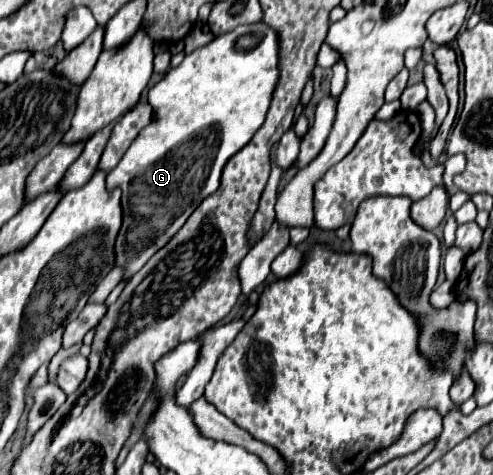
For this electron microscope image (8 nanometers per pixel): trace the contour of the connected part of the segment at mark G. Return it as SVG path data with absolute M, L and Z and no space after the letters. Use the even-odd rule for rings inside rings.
M256 23L256 25L242 25L242 27L238 27L238 29L234 29L232 33L226 33L226 35L218 35L212 43L208 43L208 45L192 51L190 55L184 57L184 61L178 67L172 67L164 75L164 79L158 81L148 91L150 101L152 101L152 109L154 109L152 121L150 121L150 125L146 125L140 131L140 135L134 139L134 143L126 151L126 155L108 173L108 179L106 179L110 189L116 189L116 187L122 189L122 213L124 213L124 219L122 219L122 227L118 231L116 245L114 245L114 267L122 267L124 269L122 281L130 279L136 271L140 271L144 267L144 263L176 235L176 231L186 223L186 219L198 207L198 203L202 203L202 199L206 199L210 193L214 193L218 189L218 185L220 185L220 173L222 173L226 161L232 155L236 155L252 139L252 135L260 129L260 125L264 123L264 117L266 117L266 111L270 107L270 97L272 97L272 91L276 87L276 81L278 81L278 39L276 39L276 33L270 27L264 27L262 23Z

